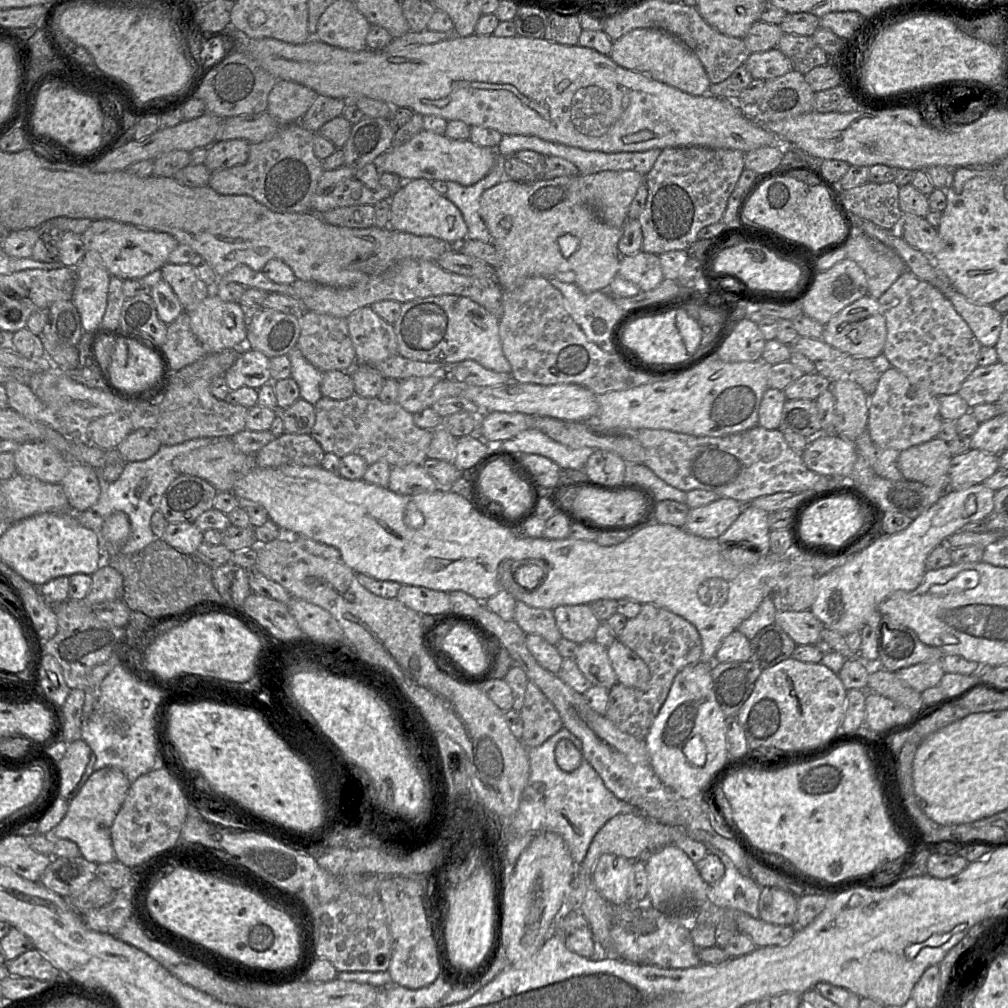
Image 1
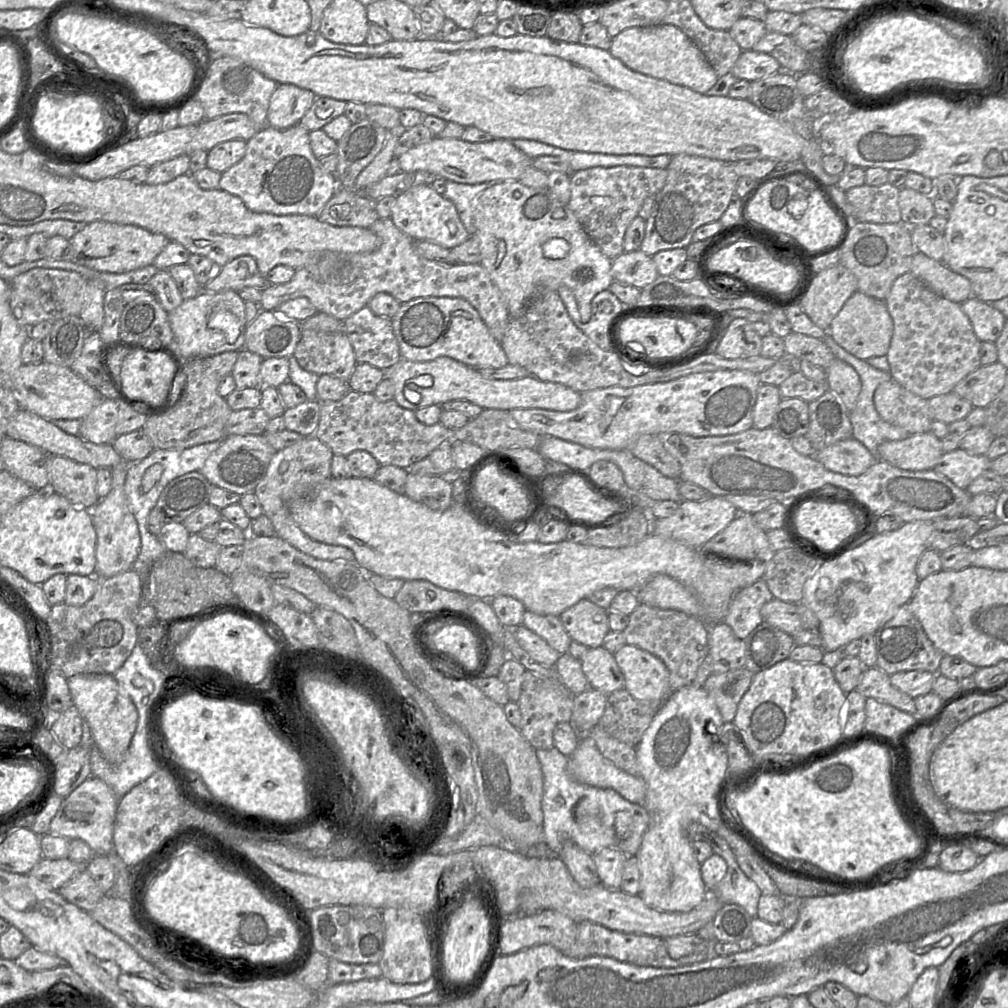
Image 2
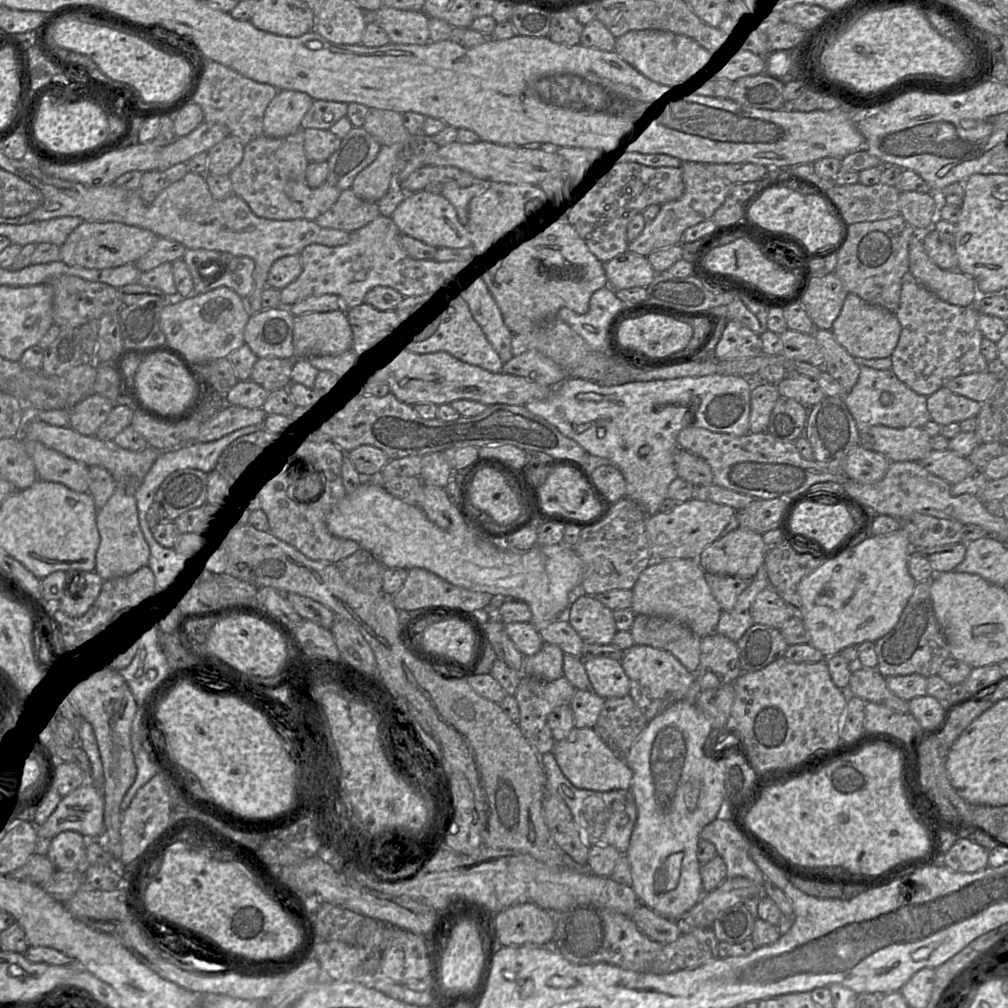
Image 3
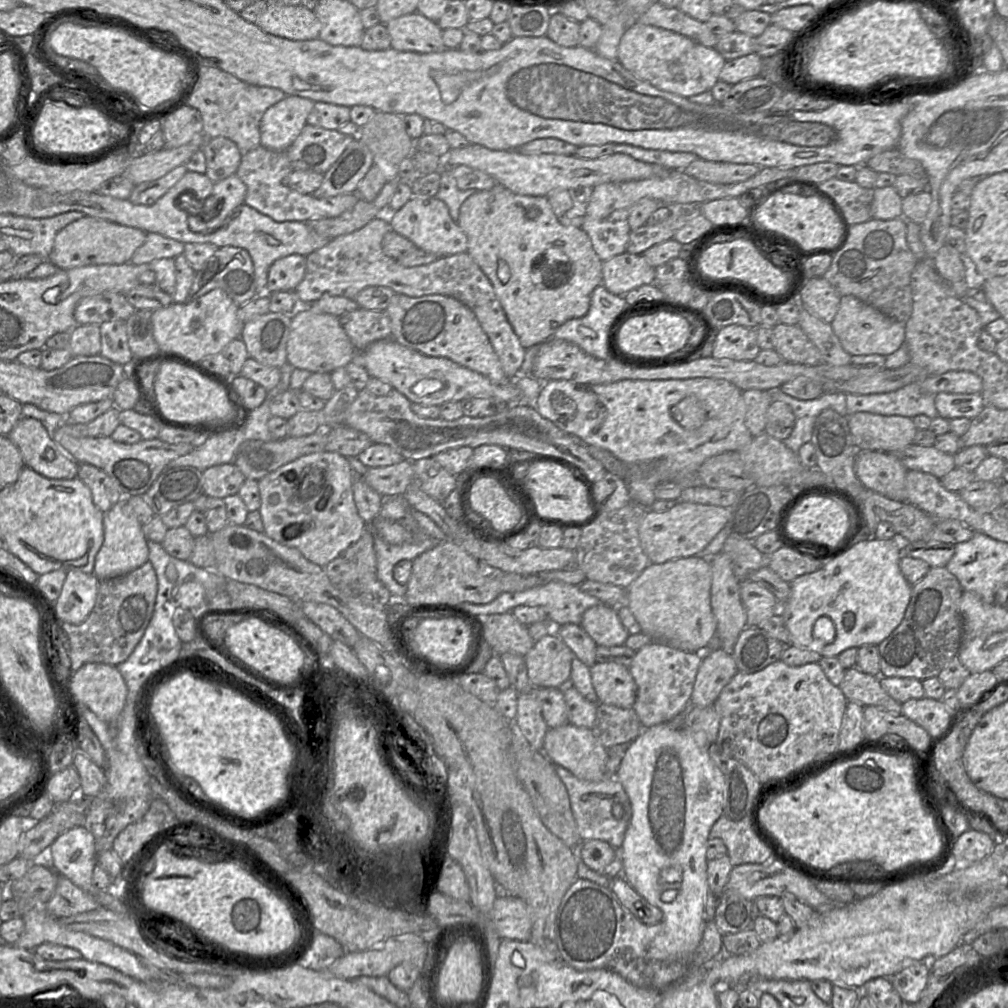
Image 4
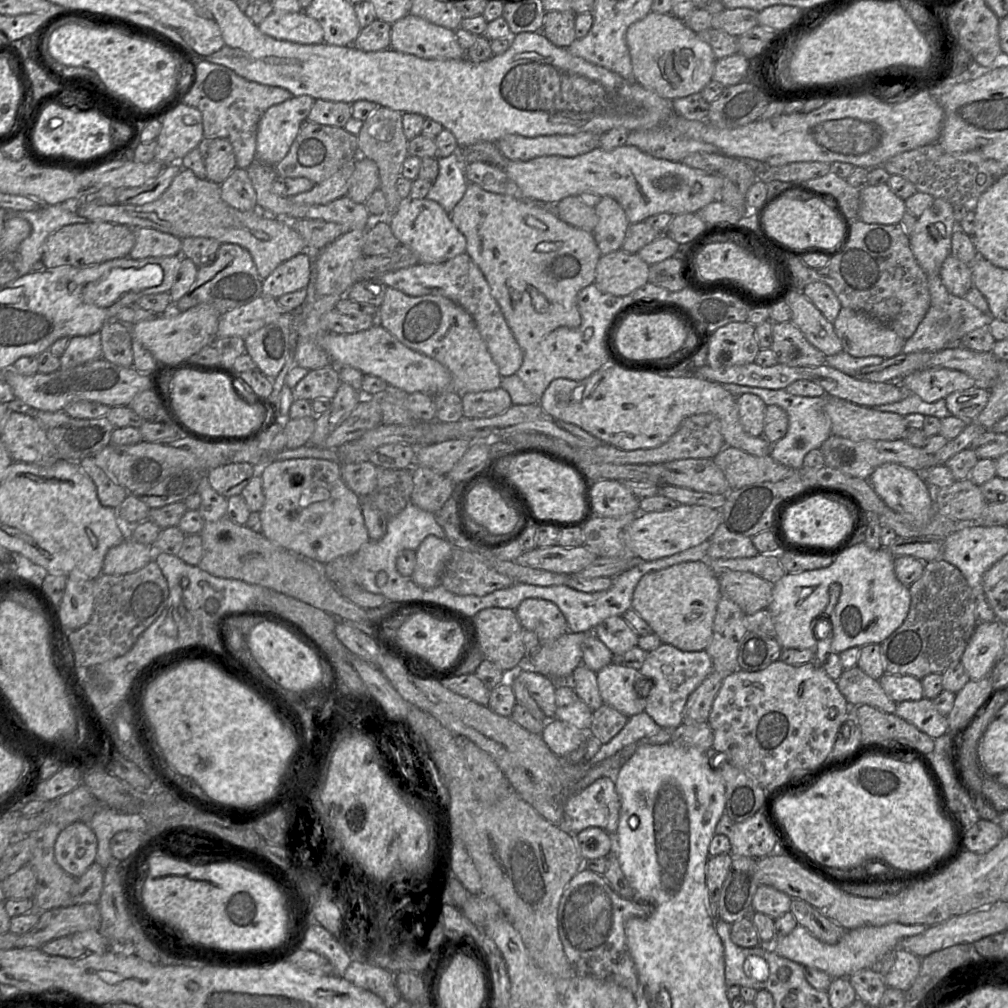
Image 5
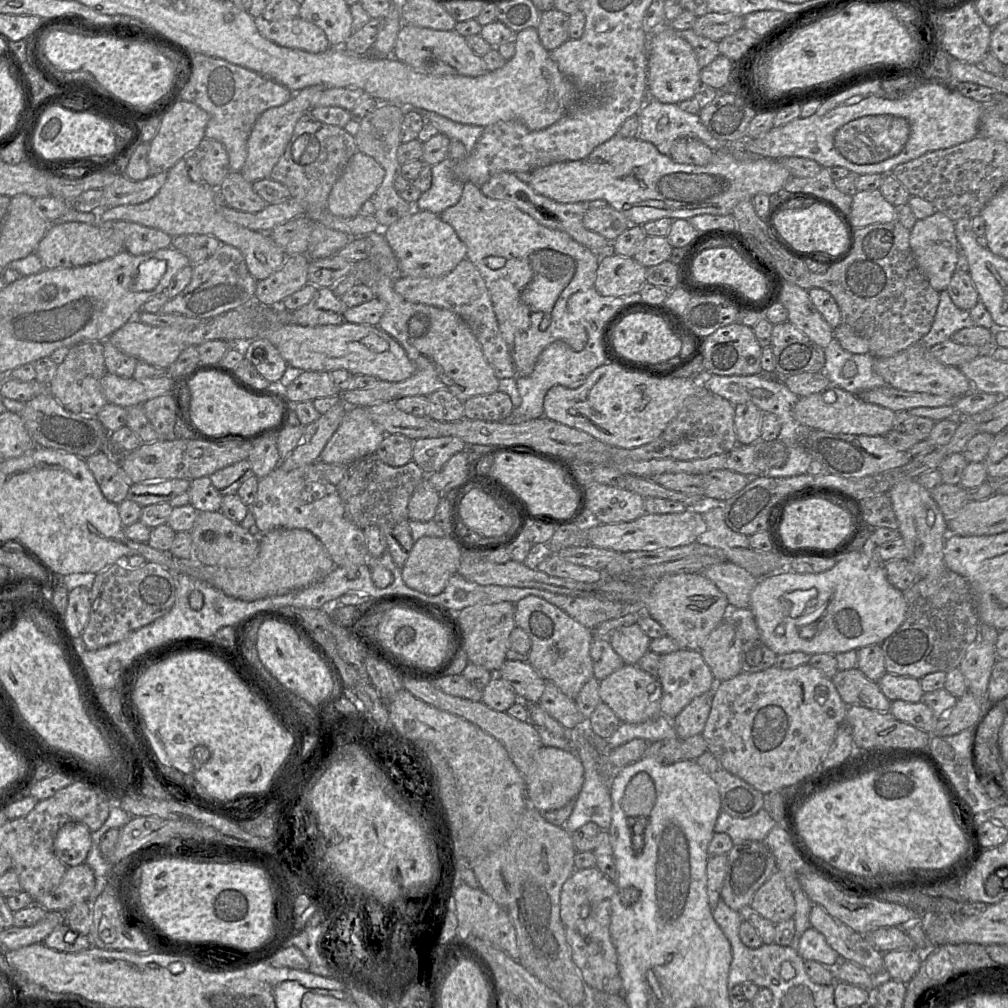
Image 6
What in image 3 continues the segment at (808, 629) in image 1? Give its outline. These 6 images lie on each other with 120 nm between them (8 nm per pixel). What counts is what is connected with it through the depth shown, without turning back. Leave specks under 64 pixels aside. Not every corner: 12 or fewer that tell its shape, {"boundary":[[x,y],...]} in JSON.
{"boundary":[[771,586],[757,594],[750,613],[755,624],[779,630],[791,618]]}

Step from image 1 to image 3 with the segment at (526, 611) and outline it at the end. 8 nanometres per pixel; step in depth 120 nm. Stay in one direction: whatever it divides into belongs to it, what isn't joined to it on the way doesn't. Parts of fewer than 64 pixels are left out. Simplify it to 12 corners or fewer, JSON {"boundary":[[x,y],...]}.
{"boundary":[[565,617],[541,629],[544,643],[581,658],[584,641]]}

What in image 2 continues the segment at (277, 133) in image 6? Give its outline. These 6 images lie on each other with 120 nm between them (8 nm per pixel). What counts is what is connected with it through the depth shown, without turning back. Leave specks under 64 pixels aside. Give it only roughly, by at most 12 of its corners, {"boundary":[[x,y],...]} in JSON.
{"boundary":[[278,84],[267,125],[297,124],[316,94],[294,84]]}

